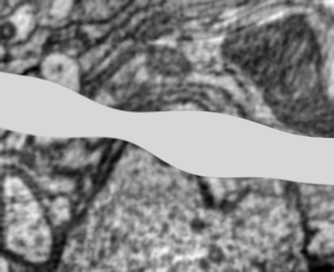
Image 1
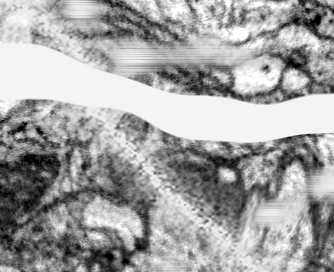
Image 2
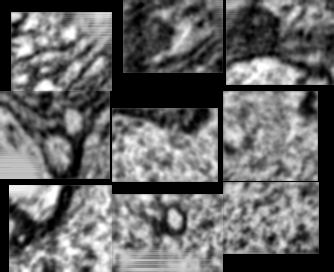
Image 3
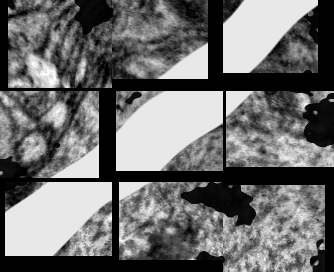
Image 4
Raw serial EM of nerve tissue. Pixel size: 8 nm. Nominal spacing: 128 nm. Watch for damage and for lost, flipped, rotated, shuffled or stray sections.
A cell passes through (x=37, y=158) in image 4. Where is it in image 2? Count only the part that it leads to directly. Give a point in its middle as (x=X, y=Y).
(x=251, y=222)

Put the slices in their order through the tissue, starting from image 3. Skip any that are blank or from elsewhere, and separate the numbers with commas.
3, 4, 1, 2

